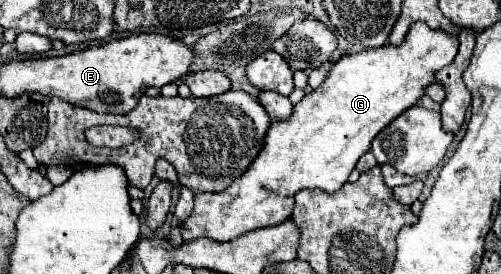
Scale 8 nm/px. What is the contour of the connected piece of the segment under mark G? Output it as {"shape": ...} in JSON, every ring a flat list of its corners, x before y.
{"shape":[[413,23,403,45,383,45,381,49,367,49,361,53,341,57,329,71,323,87,305,95,293,109,289,121,271,123,265,135,265,149,257,155,257,161,237,179,229,189,221,193,197,193,195,209,181,225,183,241,197,237,209,237,215,241,231,241,243,233,261,227,281,225,291,217,293,195,301,189,321,189,327,193,339,191,353,171,363,153,369,151,373,137,389,125,405,109,413,107,425,93,425,85,433,83,433,73,449,65,457,55,457,39,445,31,429,29,425,23]]}

